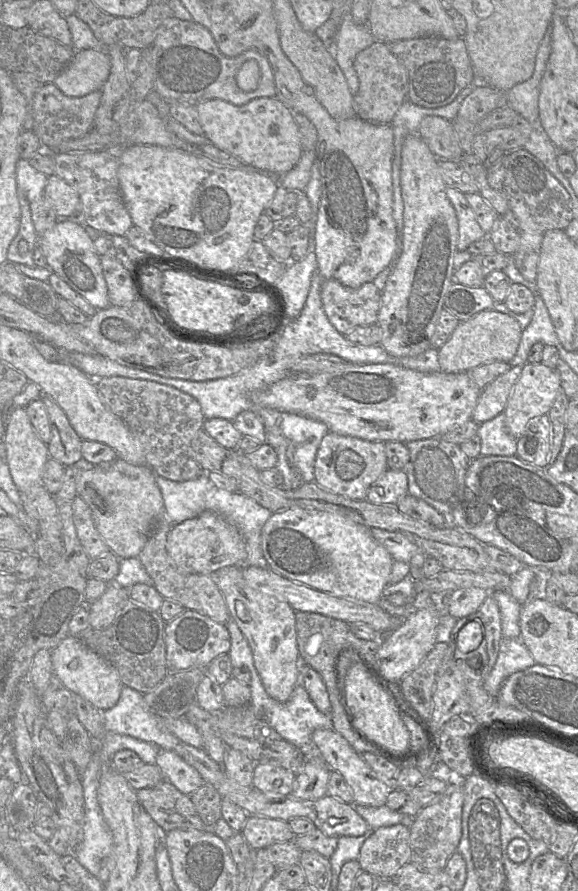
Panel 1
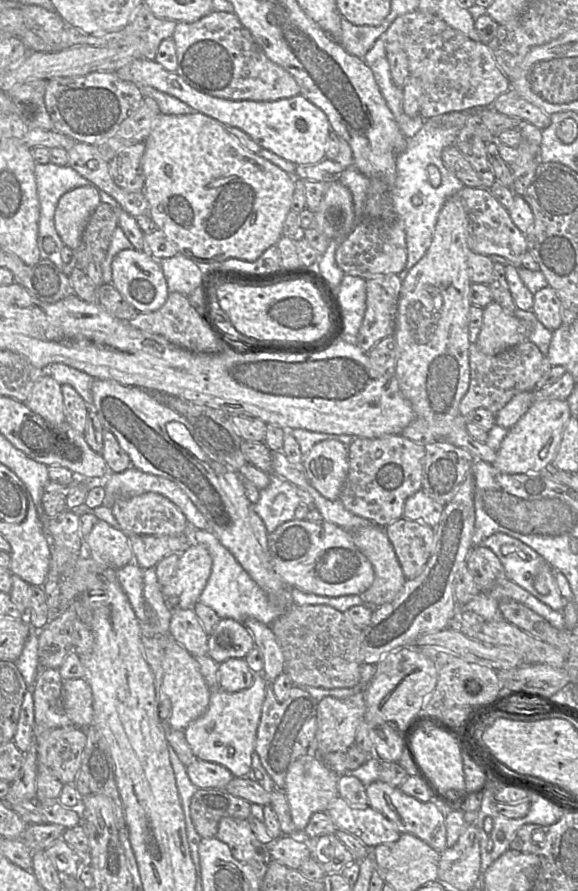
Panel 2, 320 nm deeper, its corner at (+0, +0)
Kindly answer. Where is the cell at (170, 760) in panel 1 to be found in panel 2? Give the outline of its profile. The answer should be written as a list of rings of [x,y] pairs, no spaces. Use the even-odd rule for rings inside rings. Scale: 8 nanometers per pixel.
[[[263,672],[257,674],[248,689],[235,693],[220,688],[212,691],[205,713],[184,729],[186,740],[197,759],[222,765],[236,778],[241,778],[251,770],[257,728],[269,687]]]

